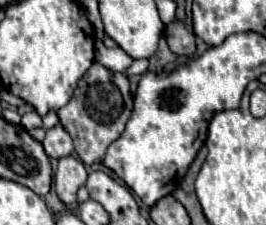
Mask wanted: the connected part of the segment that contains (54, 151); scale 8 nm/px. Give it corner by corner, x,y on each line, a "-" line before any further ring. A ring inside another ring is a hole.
56,124
54,128
46,130
46,138
44,138
44,150
48,156
52,158
62,158
62,156
70,156
74,146
72,146
72,138
70,134
64,130
62,124

